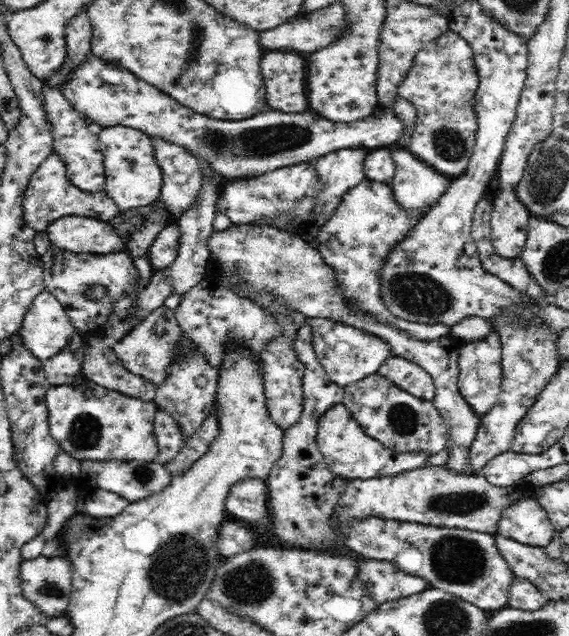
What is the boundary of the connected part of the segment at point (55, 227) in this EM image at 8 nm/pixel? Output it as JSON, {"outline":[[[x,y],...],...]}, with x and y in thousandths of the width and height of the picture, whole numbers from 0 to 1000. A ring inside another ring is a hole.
{"outline":[[[153,338],[102,341],[84,354],[81,366],[91,382],[127,396],[220,395],[218,376],[202,369],[186,347]]]}

